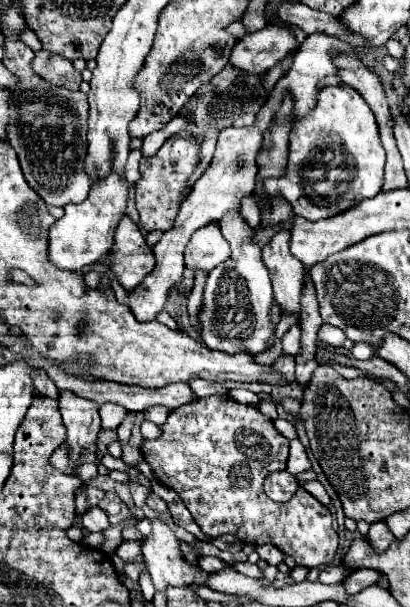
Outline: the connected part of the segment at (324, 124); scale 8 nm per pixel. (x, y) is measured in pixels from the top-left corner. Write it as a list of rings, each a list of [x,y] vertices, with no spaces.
[[[346,84],[326,86],[318,94],[312,112],[292,126],[288,174],[278,180],[266,180],[264,188],[268,194],[280,192],[292,204],[296,216],[320,220],[344,212],[332,208],[330,194],[338,186],[346,186],[346,194],[374,198],[382,190],[384,162],[386,154],[378,124],[364,98]]]

